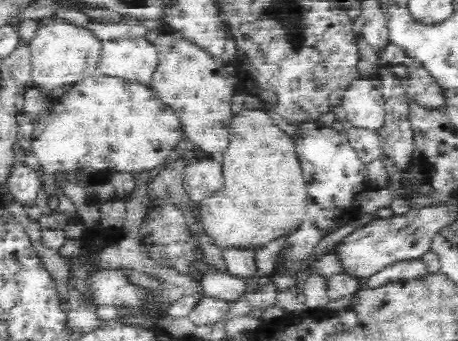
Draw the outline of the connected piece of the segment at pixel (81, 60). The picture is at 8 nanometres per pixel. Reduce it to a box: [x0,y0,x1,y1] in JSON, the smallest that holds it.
[28,19,101,92]

